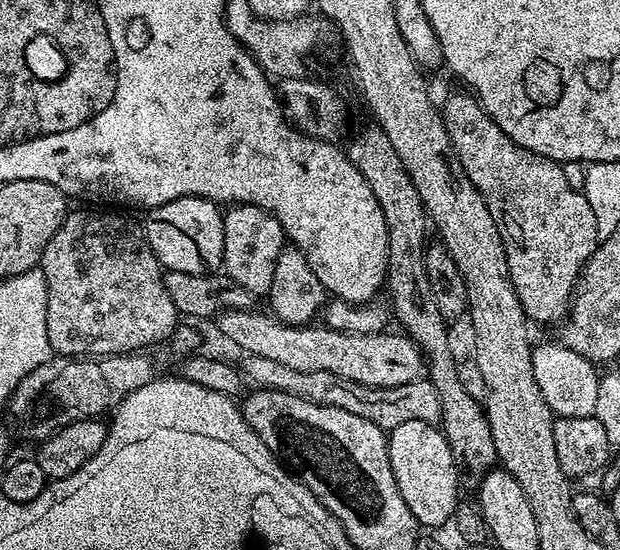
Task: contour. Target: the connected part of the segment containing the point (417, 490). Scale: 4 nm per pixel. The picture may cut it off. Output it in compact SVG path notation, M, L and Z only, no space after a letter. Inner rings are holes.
M409 419L409 423L401 423L387 433L387 450L393 479L397 479L401 499L405 499L415 520L423 527L443 525L446 521L448 524L455 517L461 501L461 469L455 462L442 428L430 421Z

